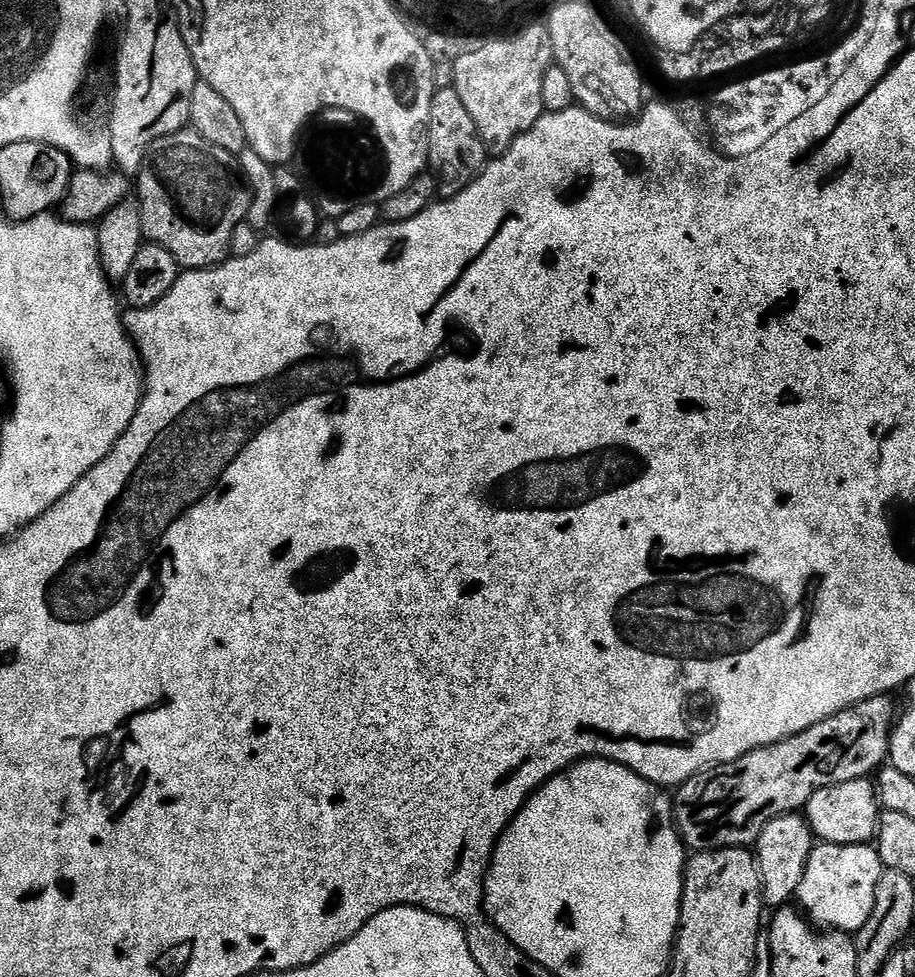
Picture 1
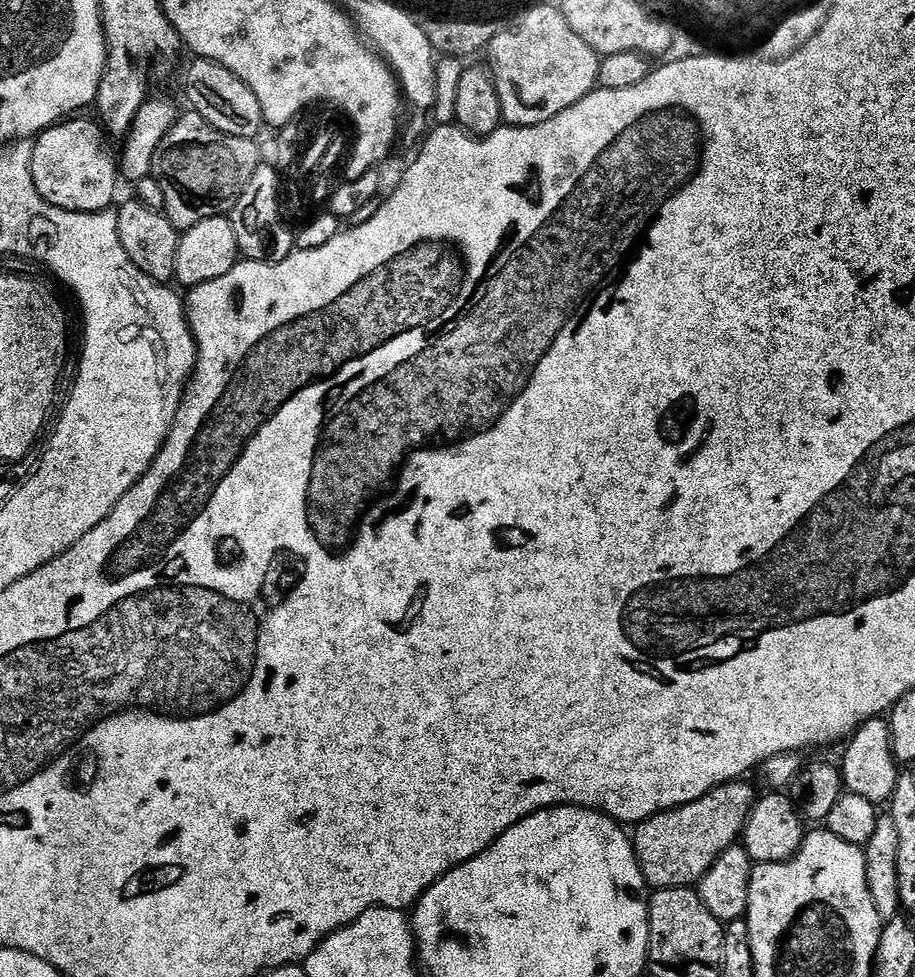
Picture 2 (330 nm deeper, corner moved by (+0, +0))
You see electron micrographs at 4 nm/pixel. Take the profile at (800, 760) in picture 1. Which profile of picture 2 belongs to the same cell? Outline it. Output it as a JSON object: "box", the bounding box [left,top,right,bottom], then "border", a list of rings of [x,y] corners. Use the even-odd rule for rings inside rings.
{"box":[635,779,758,889],"border":[[[739,779],[730,784],[719,784],[694,802],[659,812],[635,825],[636,857],[649,889],[699,885],[700,877],[707,874],[710,866],[714,866],[721,854],[741,839],[748,814],[758,796],[758,792],[744,783],[748,782]]]}

